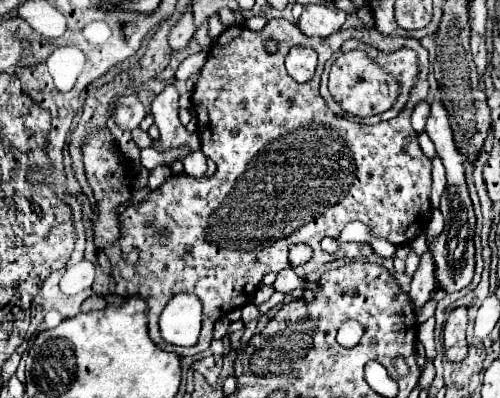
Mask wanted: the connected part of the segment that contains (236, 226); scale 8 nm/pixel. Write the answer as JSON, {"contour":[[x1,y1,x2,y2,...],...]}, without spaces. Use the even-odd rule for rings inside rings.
{"contour":[[270,19,268,25,266,25,266,29,264,29,264,31,258,31,258,33,256,33,256,31,250,31,250,29,246,29,246,27,240,27,240,25,232,25,232,27,228,27,226,31,222,31,222,35,212,43,212,47,210,47,210,51,208,51,208,59,206,59,206,63,204,63,204,67,202,67,202,71,200,71,200,77,198,77,196,87,194,87,194,93,192,93,192,109,194,109,196,119,198,119,202,151,206,153,206,157,210,157,210,159,216,163,216,167,218,167,216,175,212,175,212,177,192,177,192,175,186,175,186,173,184,173,184,175,170,175,156,191,152,191,152,193,148,195,148,199,144,199,144,201,140,201,140,203,128,205,128,209,120,215,120,241,104,251,104,253,108,255,108,259,110,259,110,263,112,263,112,277,114,277,114,279,116,279,116,257,118,257,118,255,116,255,116,253,118,253,116,247,120,249,120,257,126,257,130,265,134,263,134,267,136,267,136,271,138,271,138,289,140,289,140,291,116,291,116,295,120,295,120,297,144,297,144,301,148,301,148,331,150,331,152,341,154,341,160,349,164,349,164,351,174,351,174,353,180,353,180,355,195,355,200,353,200,351,204,351,204,349,208,349,208,345,210,345,210,341,212,341,212,331,214,331,216,321,220,321,222,317,226,317,232,309,238,309,238,307,248,305,248,301,250,301,250,299,254,297,254,293,258,291,258,287,260,287,264,275,268,275,268,273,274,273,274,275,276,275,278,271,290,267,290,261,288,261,290,245,300,245,300,243,304,243,304,245,308,245,308,247,312,249,312,259,310,259,306,265,294,267,294,271,296,271,296,275,298,275,300,279,308,279,308,275,312,275,314,271,318,271,320,267,324,267,326,263,332,263,332,261,336,261,336,259,362,259,362,257,372,255,370,243,342,243,340,249,338,249,334,255,328,255,328,253,324,253,324,251,320,249,320,239,322,239,322,237,326,237,326,235,328,235,328,237,338,237,338,235,342,233,342,229,344,229,348,223,352,223,352,221,364,223,364,225,370,229,372,235,382,237,382,239,386,239,386,241,390,241,390,243,394,243,394,245,402,245,402,243,406,243,406,241,412,241,420,231,424,231,424,227,426,227,426,223,428,223,428,219,430,219,430,209,432,209,432,207,430,207,432,163,430,163,430,159,428,159,428,157,422,153,422,149,420,149,418,133,416,133,416,131,412,129,412,125,410,125,410,113,412,113,412,107,414,107,418,101,426,99,426,93,428,93,426,73,422,73,422,71,418,73,418,81,416,81,416,85,414,85,412,91,410,91,408,103,404,105,404,109,402,109,394,119,390,119,390,121,386,121,386,123,378,123,378,125,360,125,360,123,356,123,356,121,336,117,336,115,330,111,330,107,324,103,324,99,320,97,318,85,320,85,320,75,322,75,322,71,324,71,324,63,332,57,332,53,336,53,336,51,342,47,344,41,348,41,348,39,352,39,352,37,356,37,356,39,362,41,366,45,377,47,380,51,386,49,386,46,389,46,386,44,384,45,384,42,381,41,381,37,379,37,379,32,375,26,372,28,360,27,355,29,340,29,338,33,330,35,328,39,310,39,310,37,302,35,300,29,298,29,294,23,286,21,286,19],[266,39,274,39,274,41,276,41,276,45,278,45,278,51,276,51,276,53,268,53,268,51,266,51,266,47,264,47,264,45,266,45],[302,43,306,43,306,47,312,47,312,49,318,53,316,75,314,75,308,83,296,83,296,81,286,73,286,67,284,67,284,57,288,55,288,51,290,51,292,47,296,47,296,45,302,45],[166,227,168,227,168,231,172,233,170,239,168,239,166,243,154,241,154,239,152,239,152,231,166,229],[172,293,192,293,192,295,200,297,200,303,202,303,202,309,204,309,204,321,202,321,200,341,198,341,194,347,184,347,184,349,182,349,182,347,174,347,174,345,166,345,166,343,162,345,162,339,160,339,160,333,158,333,158,317,160,317,160,309,168,303,168,297,172,297]]}

